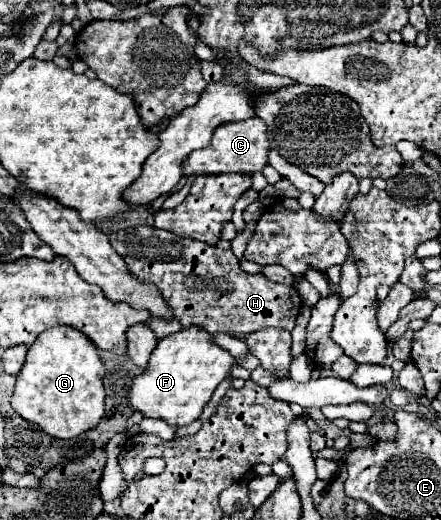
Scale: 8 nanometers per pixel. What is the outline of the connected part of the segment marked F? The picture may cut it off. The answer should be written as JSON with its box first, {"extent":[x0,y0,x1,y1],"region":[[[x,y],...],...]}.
{"extent":[129,326,235,426],"region":[[[199,326],[181,328],[179,332],[159,340],[149,358],[149,366],[133,380],[129,402],[135,410],[143,412],[143,416],[163,418],[173,426],[185,426],[201,416],[213,390],[229,376],[233,364],[235,356],[217,346],[207,330]]]}

